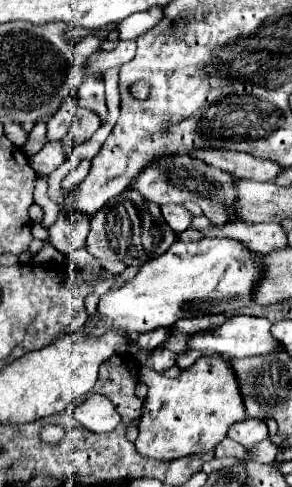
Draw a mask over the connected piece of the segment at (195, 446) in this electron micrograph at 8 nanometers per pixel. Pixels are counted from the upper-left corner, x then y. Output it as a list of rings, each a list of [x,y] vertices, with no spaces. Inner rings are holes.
[[[204,355],[176,379],[142,369],[140,381],[148,385],[140,435],[134,443],[142,457],[170,461],[192,453],[214,451],[214,447],[226,437],[228,427],[246,419],[234,371],[224,355]]]

